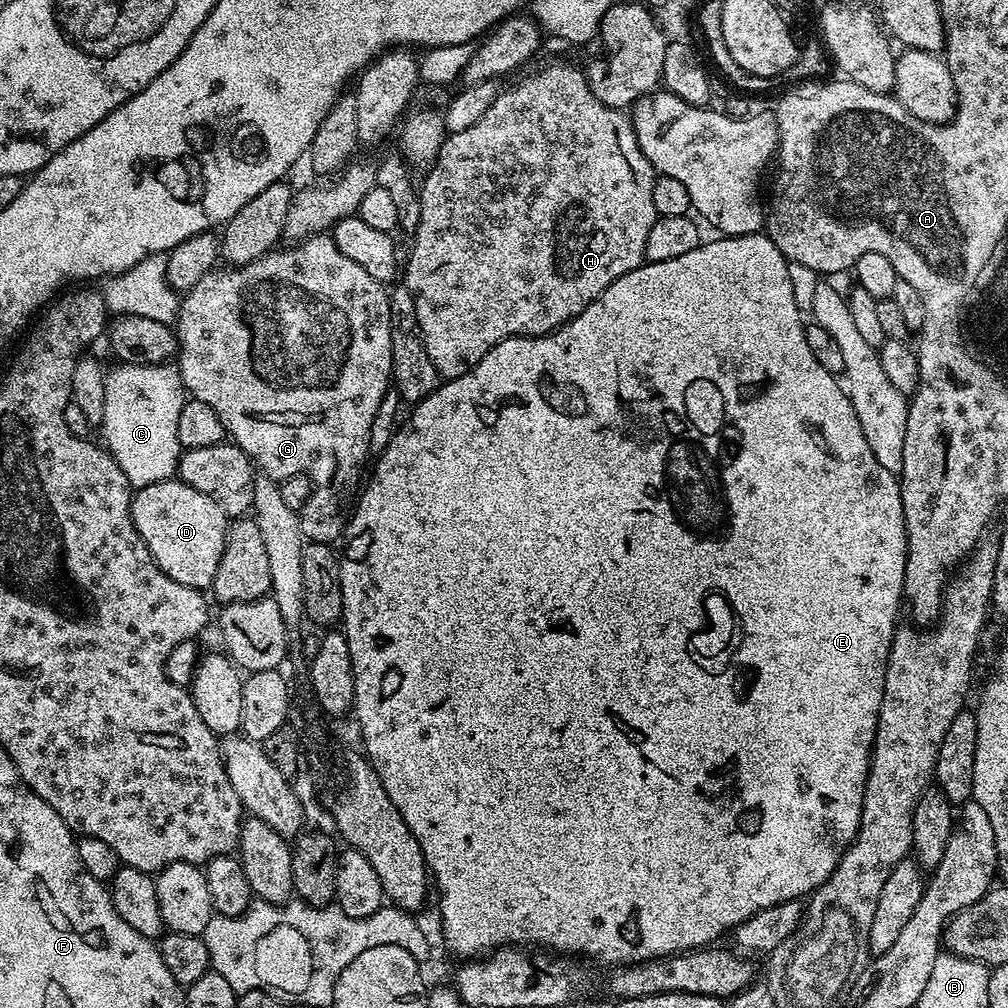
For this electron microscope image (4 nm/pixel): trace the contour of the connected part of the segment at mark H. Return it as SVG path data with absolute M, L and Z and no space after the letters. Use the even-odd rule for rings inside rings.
M548 64L522 77L508 89L500 90L493 104L473 125L461 132L453 132L445 139L430 170L432 173L418 188L420 223L414 231L416 241L412 244L406 283L416 300L418 326L426 352L437 368L437 374L444 380L466 374L475 364L482 362L484 355L494 345L506 338L545 336L548 332L555 332L582 314L582 310L586 310L586 306L590 306L590 302L594 302L594 298L598 298L606 286L645 263L646 238L650 238L650 226L654 226L657 217L654 210L654 182L658 173L646 154L642 154L631 119L621 109L606 106L594 98L583 67Z

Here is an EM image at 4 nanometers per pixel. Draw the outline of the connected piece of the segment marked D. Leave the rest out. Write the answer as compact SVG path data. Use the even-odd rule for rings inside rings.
M179 478L154 482L145 488L135 489L132 498L132 521L142 542L150 550L154 562L165 574L174 578L174 582L182 582L182 586L201 590L211 589L218 562L224 553L224 543L228 540L230 523L230 518L217 500L194 490Z

